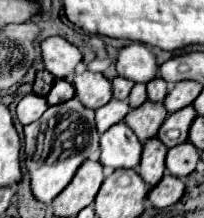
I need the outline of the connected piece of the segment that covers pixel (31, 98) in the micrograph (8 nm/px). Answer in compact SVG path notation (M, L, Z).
M27 93L19 103L17 103L17 119L21 125L27 125L27 123L33 123L37 121L45 109L47 109L47 99L45 97L39 97L35 93Z

